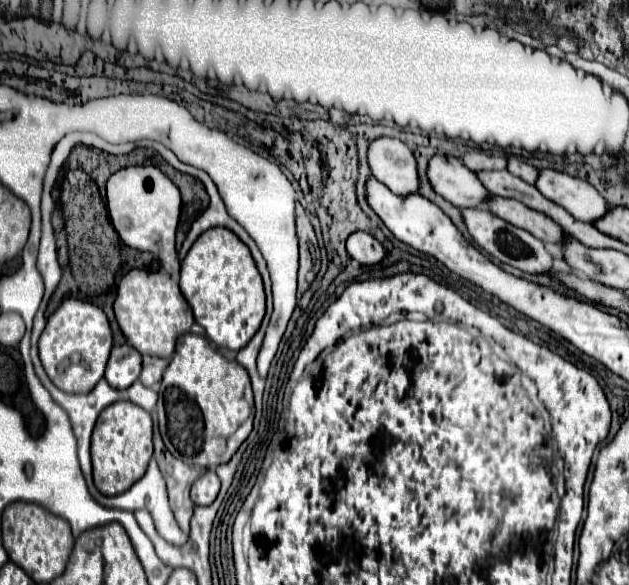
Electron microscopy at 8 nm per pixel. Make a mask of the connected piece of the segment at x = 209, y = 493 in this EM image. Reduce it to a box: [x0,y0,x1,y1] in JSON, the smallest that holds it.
[192,470,220,506]

